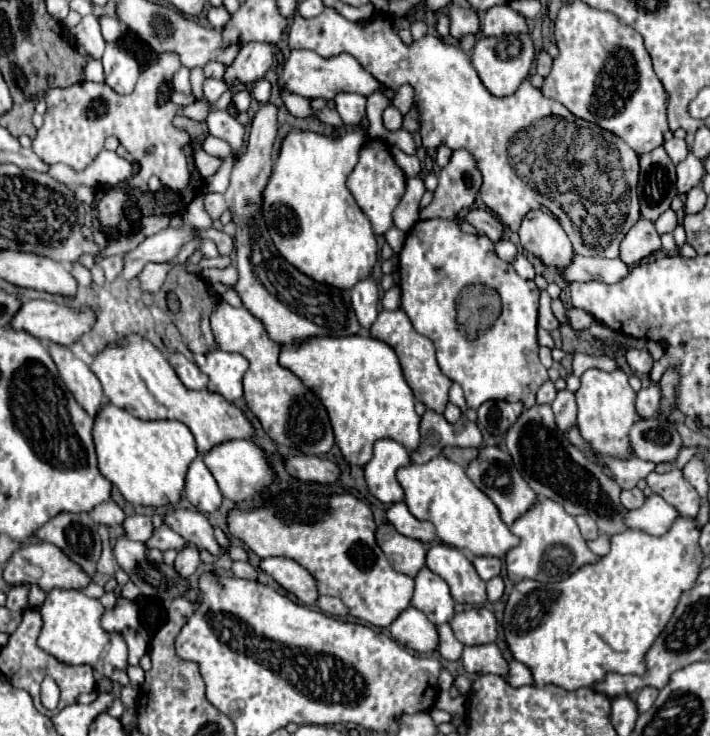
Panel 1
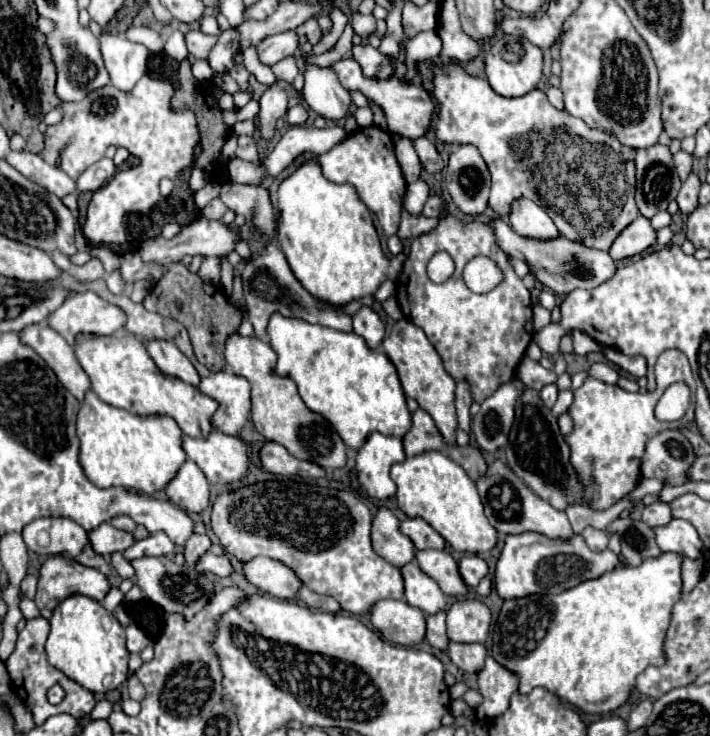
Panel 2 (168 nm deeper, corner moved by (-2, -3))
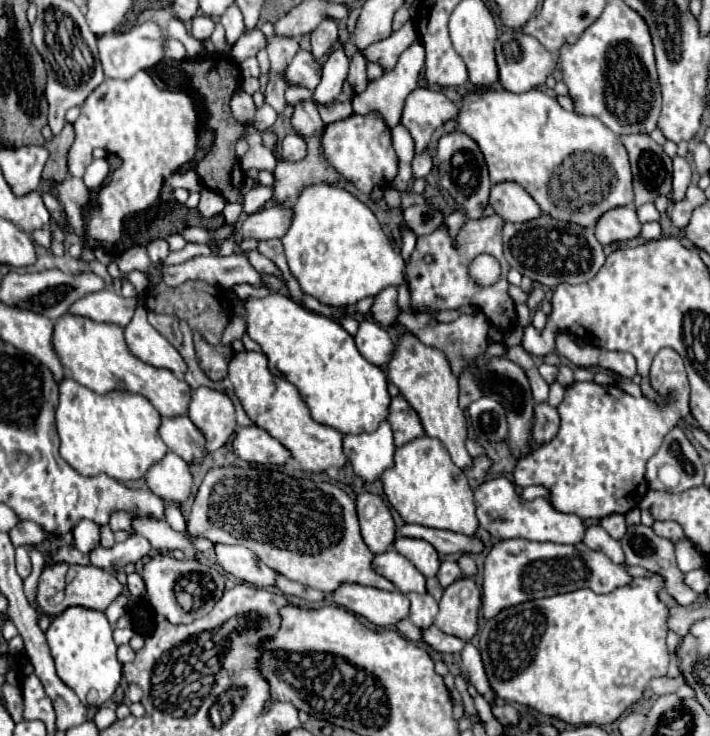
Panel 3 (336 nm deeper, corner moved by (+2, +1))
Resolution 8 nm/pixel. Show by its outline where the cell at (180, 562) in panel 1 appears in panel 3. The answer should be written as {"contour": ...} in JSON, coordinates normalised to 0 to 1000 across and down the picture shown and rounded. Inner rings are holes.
{"contour":[[[301,636],[290,644],[273,677],[265,726],[270,731],[321,736],[315,734],[318,723],[324,726],[324,739],[352,745],[392,780],[459,807],[468,807],[479,791],[558,802],[552,791],[524,774],[527,755],[507,726],[501,679],[465,655],[442,658],[439,652],[408,649],[400,641],[375,636]]]}

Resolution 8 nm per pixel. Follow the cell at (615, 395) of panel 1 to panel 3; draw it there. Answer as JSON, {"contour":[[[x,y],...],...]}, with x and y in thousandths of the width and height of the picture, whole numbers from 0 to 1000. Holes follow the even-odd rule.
{"contour":[[[935,473],[924,481],[915,500],[915,518],[925,533],[944,538],[941,552],[927,554],[913,541],[893,541],[870,524],[845,524],[839,519],[808,519],[800,524],[797,538],[786,552],[792,579],[783,595],[746,614],[741,622],[732,622],[724,636],[724,658],[735,663],[749,658],[769,660],[777,668],[775,682],[783,693],[811,698],[820,707],[851,704],[865,696],[882,698],[896,690],[904,674],[913,668],[907,649],[910,628],[924,617],[935,592],[955,576],[955,571],[972,563],[972,522],[963,503],[963,489],[958,481],[952,481],[952,476]]]}

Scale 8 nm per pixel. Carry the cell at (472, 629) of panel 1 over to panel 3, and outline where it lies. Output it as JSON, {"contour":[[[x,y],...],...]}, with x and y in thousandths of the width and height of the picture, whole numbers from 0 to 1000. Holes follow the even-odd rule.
{"contour":[[[648,785],[625,802],[611,848],[628,861],[662,870],[673,859],[676,823],[679,813],[668,788]]]}

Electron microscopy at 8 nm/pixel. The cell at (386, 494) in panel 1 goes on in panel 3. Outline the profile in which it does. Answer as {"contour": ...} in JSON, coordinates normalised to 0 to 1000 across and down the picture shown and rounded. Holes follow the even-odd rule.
{"contour":[[[538,573],[530,587],[485,592],[485,617],[496,628],[499,644],[513,655],[530,655],[555,628],[555,590],[546,573]]]}

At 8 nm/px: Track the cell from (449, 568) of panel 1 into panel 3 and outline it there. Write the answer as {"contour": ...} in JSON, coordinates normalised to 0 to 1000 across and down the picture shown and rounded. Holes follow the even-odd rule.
{"contour":[[[558,728],[555,745],[572,755],[600,785],[611,785],[620,774],[620,761],[617,761],[617,750],[597,734],[586,734],[586,731],[569,731],[569,728]]]}

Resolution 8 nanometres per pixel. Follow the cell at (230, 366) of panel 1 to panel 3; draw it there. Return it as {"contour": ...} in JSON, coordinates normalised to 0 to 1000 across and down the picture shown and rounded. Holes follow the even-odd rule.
{"contour":[[[290,524],[276,527],[265,565],[287,587],[293,614],[315,606],[335,582],[330,543],[315,530],[299,530]]]}

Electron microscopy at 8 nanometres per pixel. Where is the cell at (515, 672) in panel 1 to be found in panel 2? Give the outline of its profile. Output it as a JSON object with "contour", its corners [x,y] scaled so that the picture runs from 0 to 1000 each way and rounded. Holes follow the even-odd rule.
{"contour":[[[685,891],[682,908],[673,913],[673,938],[682,946],[682,954],[670,962],[673,978],[696,978],[710,970],[727,932],[727,916],[715,916],[693,891]]]}

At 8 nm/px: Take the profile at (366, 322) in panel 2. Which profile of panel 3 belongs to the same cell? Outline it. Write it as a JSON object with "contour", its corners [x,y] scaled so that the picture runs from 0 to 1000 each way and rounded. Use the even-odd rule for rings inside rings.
{"contour":[[[521,435],[507,438],[499,465],[501,465],[501,473],[507,476],[507,481],[530,497],[544,497],[549,489],[549,481],[555,476],[555,467],[552,467],[546,451],[535,440],[521,438]]]}

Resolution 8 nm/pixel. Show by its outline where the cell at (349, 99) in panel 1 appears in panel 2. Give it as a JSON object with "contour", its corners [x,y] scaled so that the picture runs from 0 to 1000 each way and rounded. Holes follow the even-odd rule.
{"contour":[[[431,87],[425,101],[425,133],[442,152],[459,163],[482,163],[490,158],[490,144],[496,139],[493,128],[487,120],[482,120],[473,98],[465,90],[454,92],[445,87]]]}

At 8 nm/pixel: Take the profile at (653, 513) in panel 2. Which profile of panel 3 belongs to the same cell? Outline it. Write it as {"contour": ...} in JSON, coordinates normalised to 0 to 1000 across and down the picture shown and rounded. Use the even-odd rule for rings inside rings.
{"contour":[[[921,707],[918,717],[921,717],[921,723],[924,723],[927,728],[941,731],[941,734],[946,734],[946,736],[963,731],[963,723],[961,723],[961,717],[958,717],[955,709],[944,709],[944,707],[938,707],[938,709],[932,709],[932,707]]]}

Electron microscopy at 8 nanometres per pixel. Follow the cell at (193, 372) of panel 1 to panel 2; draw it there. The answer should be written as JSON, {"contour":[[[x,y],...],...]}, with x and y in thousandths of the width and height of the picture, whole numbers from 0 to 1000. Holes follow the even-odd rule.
{"contour":[[[208,462],[203,465],[206,476],[211,481],[211,486],[217,489],[217,495],[223,497],[223,503],[228,508],[237,511],[248,511],[270,524],[282,522],[282,511],[276,505],[276,500],[270,497],[270,492],[251,476],[251,470],[245,465],[237,462]]]}

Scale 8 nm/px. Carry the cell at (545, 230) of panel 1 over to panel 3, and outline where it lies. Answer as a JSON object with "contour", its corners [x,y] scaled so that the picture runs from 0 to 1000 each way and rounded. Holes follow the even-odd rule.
{"contour":[[[707,247],[693,253],[690,277],[696,288],[710,296],[710,302],[735,304],[763,293],[763,285],[755,272],[727,247]]]}

